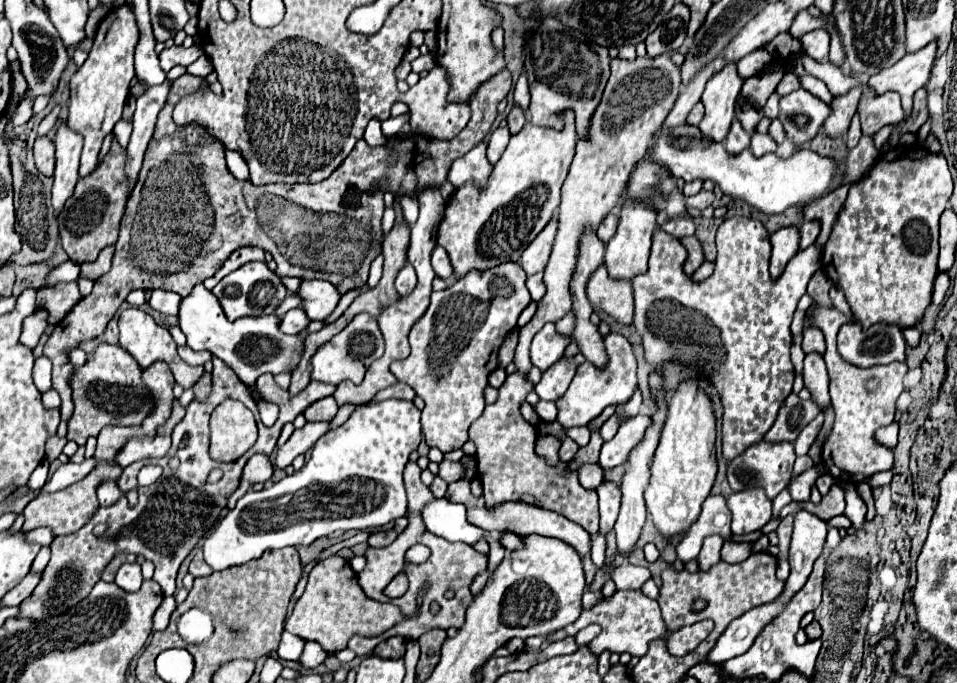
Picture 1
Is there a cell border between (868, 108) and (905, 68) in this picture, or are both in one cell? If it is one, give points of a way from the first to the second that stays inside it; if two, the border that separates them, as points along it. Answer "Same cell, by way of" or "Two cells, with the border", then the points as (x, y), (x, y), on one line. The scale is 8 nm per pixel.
Two cells, with the border (867, 85), (879, 96), (885, 94), (885, 92), (897, 92), (900, 96), (906, 119)

